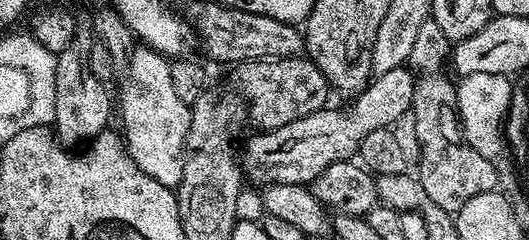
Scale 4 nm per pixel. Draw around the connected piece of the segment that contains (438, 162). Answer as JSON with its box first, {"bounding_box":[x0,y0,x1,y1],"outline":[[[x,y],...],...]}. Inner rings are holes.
{"bounding_box":[409,18,499,214],"outline":[[[428,18],[421,22],[421,30],[413,42],[413,54],[409,64],[417,73],[412,104],[412,111],[417,118],[417,138],[422,150],[417,175],[430,200],[446,212],[454,214],[470,198],[494,191],[499,180],[496,163],[482,157],[463,138],[462,125],[455,106],[456,85],[445,71],[445,61],[450,57],[452,47],[452,41],[448,40],[445,30],[441,30],[435,20]]]}

